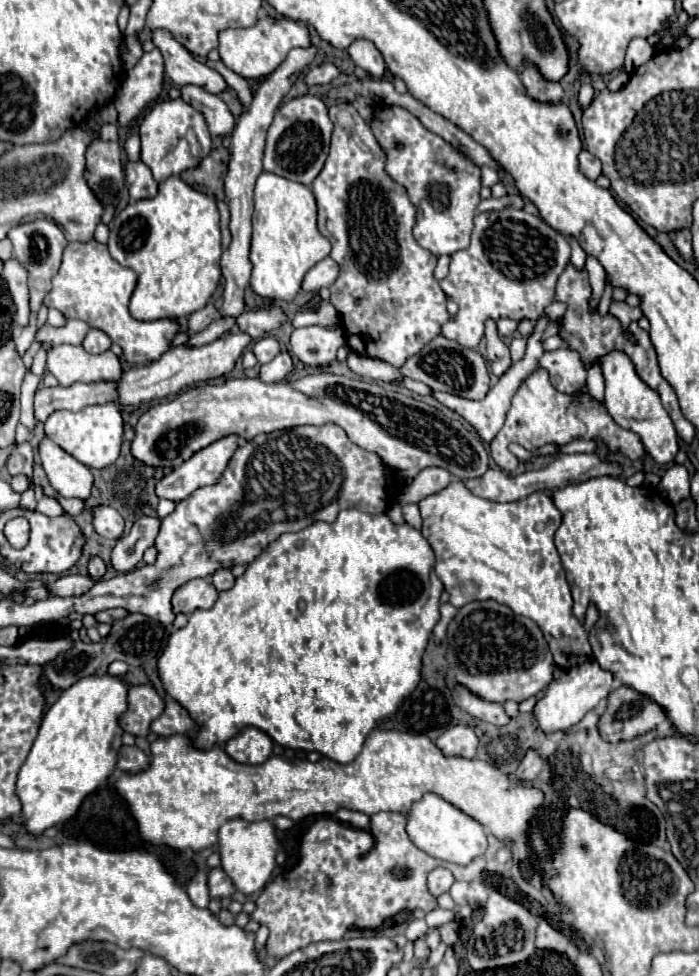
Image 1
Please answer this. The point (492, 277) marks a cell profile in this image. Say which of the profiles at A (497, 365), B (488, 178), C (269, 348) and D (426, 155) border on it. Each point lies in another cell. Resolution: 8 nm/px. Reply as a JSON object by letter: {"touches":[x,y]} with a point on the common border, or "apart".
{"A":{"touches":[485,324]},"B":"apart","C":"apart","D":{"touches":[469,238]}}

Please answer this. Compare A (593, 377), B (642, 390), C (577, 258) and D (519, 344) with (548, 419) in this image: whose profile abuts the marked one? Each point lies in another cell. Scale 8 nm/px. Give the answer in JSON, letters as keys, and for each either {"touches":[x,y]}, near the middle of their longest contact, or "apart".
{"A":{"touches":[592,398]},"B":{"touches":[624,428]},"C":"apart","D":"apart"}

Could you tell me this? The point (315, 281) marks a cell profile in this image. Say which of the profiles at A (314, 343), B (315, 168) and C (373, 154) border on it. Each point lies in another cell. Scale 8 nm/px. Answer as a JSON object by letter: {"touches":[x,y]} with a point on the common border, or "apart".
{"A":"apart","B":"apart","C":{"touches":[339,269]}}

